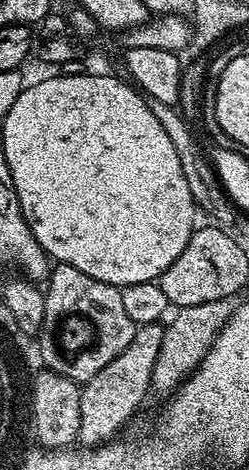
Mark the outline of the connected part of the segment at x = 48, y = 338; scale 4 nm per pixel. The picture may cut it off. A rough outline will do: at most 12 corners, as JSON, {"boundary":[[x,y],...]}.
{"boundary":[[60,262],[36,342],[45,369],[84,384],[136,327],[119,287]]}

